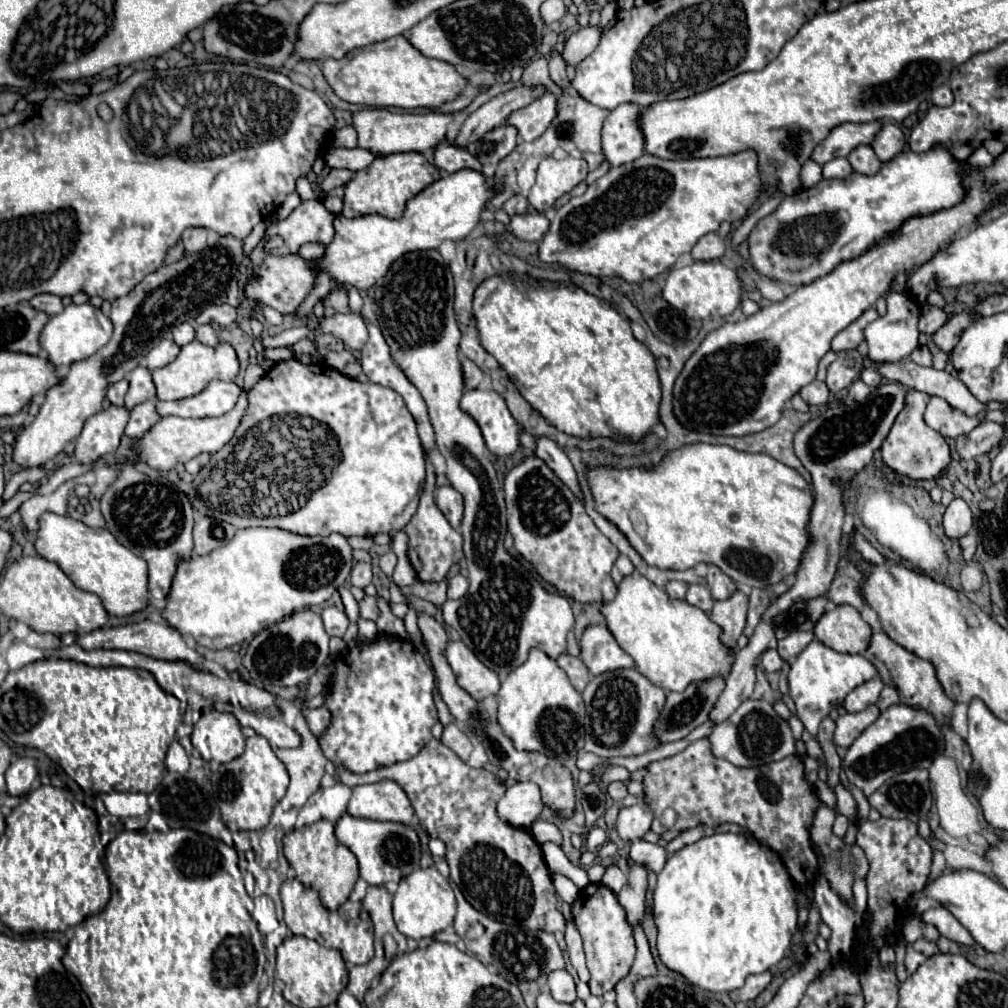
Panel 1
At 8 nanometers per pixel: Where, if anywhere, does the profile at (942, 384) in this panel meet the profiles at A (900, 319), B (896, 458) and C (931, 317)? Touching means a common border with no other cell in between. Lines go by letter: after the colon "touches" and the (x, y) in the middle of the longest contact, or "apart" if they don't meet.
A: touches (890, 362)
B: touches (920, 391)
C: apart

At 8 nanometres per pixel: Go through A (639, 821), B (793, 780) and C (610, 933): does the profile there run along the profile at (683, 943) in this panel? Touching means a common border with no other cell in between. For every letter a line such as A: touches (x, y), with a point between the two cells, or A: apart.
A: apart
B: touches (783, 864)
C: apart

